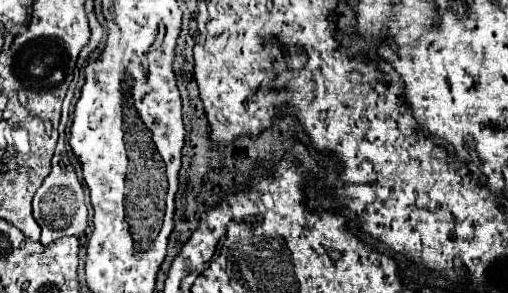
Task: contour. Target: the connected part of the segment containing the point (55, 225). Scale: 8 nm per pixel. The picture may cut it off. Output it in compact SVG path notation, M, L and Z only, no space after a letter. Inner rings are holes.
M62 126L62 132L60 132L60 140L58 140L58 146L56 146L56 154L54 154L54 160L52 160L52 170L50 174L46 176L44 184L38 188L38 192L34 194L34 200L32 200L32 210L34 210L34 218L38 222L38 226L42 228L42 234L40 234L40 244L42 246L48 246L52 244L54 240L62 238L62 236L80 236L86 228L86 218L88 218L88 208L86 208L86 202L84 202L84 190L76 178L76 172L66 156L66 142L64 142L64 126Z

